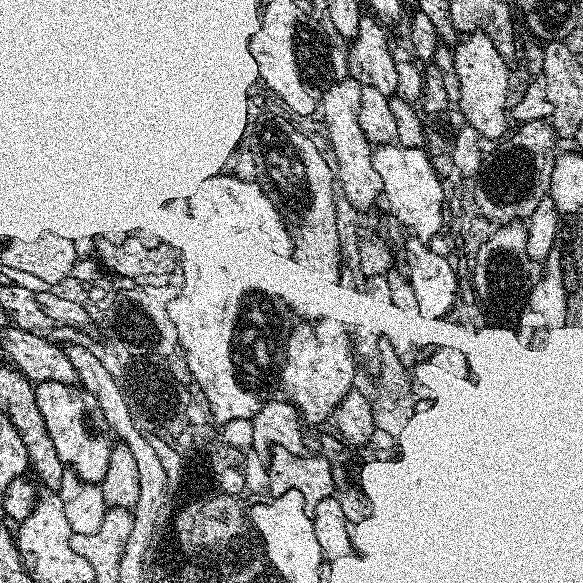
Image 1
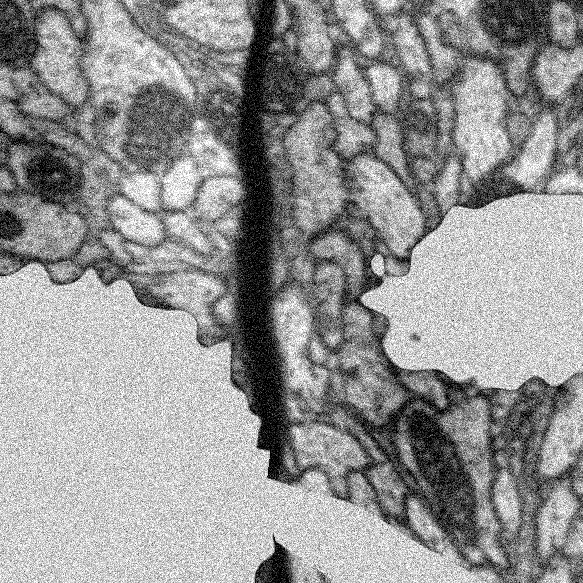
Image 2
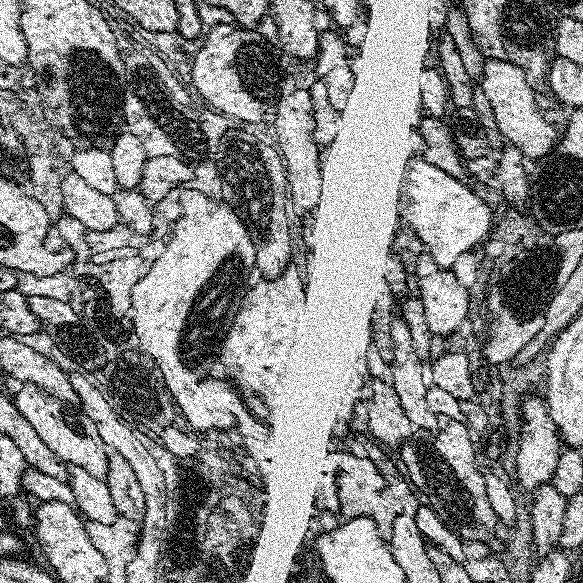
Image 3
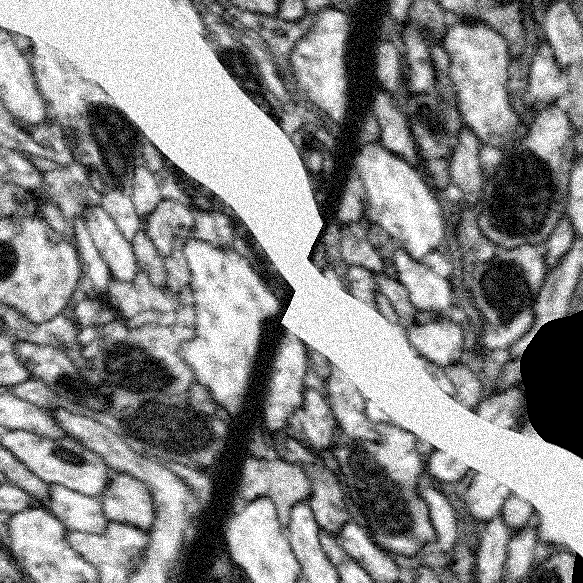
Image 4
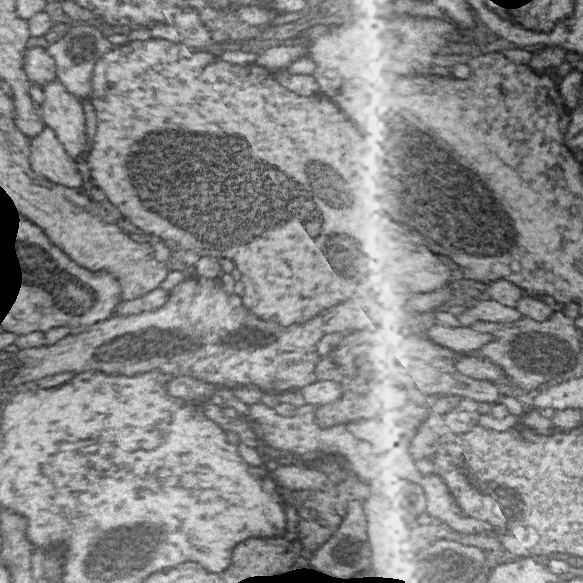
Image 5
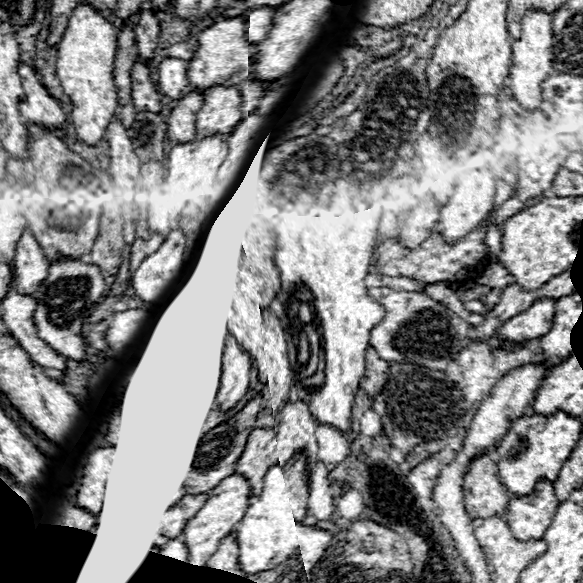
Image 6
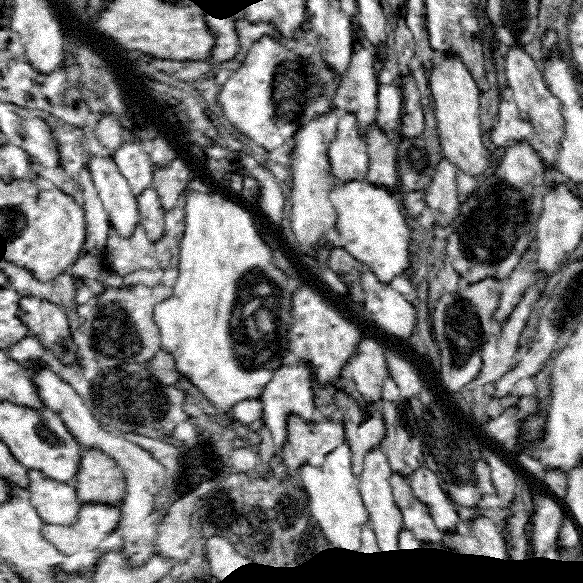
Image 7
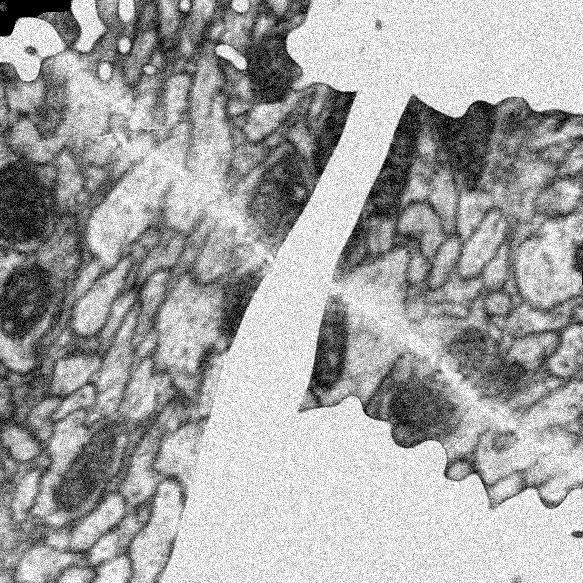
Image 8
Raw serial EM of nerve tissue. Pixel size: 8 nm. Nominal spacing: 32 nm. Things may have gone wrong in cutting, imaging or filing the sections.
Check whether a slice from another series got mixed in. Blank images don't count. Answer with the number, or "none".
5

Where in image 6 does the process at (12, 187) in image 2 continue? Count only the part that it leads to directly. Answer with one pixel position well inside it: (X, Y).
(569, 184)

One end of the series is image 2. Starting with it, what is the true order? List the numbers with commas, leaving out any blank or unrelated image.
2, 3, 8, 4, 7, 1, 6

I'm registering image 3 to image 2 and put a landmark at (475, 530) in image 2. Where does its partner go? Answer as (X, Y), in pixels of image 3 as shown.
(478, 527)

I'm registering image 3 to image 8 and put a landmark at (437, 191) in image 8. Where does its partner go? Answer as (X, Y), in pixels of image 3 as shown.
(133, 145)

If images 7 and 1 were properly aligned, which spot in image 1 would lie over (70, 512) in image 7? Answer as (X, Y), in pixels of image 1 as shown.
(97, 523)

